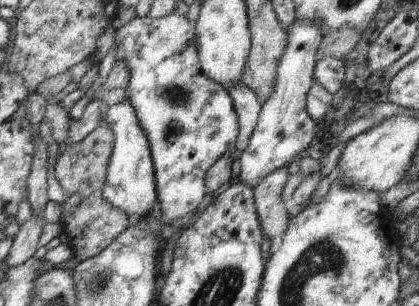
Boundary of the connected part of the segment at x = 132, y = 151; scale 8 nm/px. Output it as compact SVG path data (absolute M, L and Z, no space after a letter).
M128 102L108 107L104 122L113 131L114 145L107 167L103 196L114 207L127 213L131 224L145 219L157 204L157 191L154 177L154 166L150 151L150 144L145 131L139 126L135 109Z

